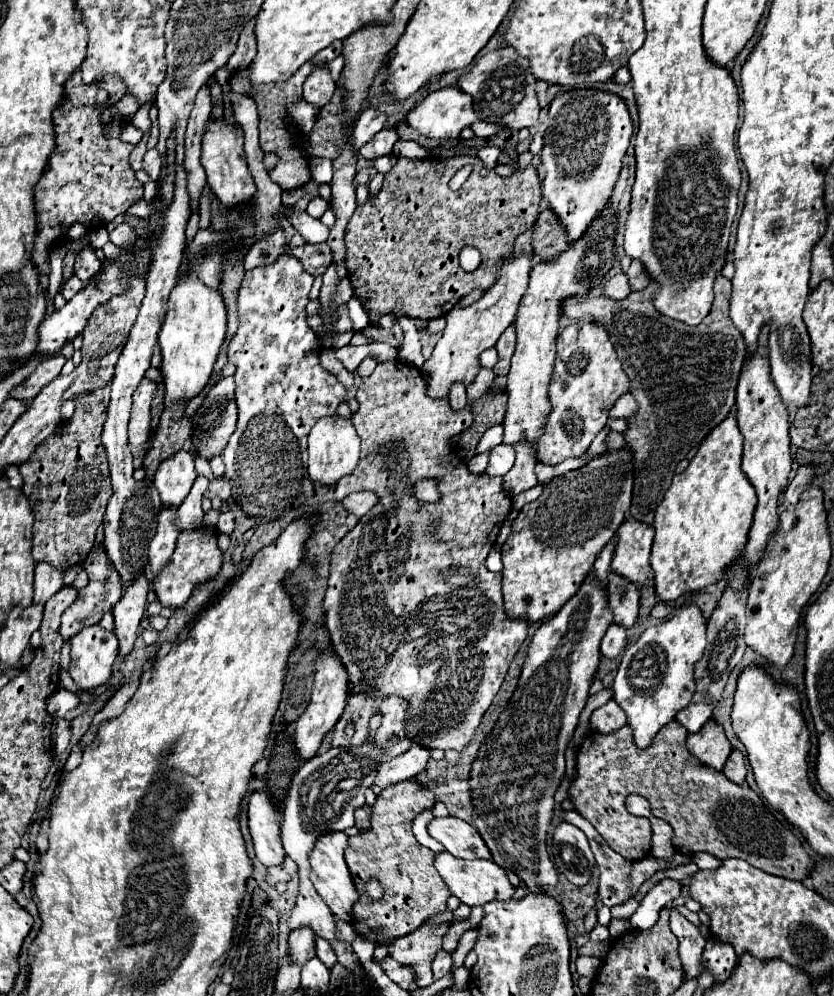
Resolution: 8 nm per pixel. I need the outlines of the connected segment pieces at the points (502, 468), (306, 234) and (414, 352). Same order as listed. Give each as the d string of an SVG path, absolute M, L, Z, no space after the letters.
M501 443L499 447L493 447L489 451L489 465L487 465L485 473L491 475L491 477L495 477L495 475L501 475L503 477L511 469L513 461L515 461L513 447L507 445L507 443Z
M297 213L297 215L289 215L291 225L303 235L303 239L307 243L323 243L329 235L329 227L325 227L319 219L311 217L309 213Z
M399 317L399 325L403 329L403 343L405 343L405 347L401 347L401 351L399 351L399 357L413 367L421 367L425 359L421 355L417 327L415 327L413 319L411 317Z

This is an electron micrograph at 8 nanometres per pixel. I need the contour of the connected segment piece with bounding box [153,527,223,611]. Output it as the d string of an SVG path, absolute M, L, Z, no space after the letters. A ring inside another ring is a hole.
M199 527L191 533L187 533L187 531L181 533L167 567L153 581L157 599L161 601L161 605L165 605L173 611L181 609L197 587L205 585L207 581L211 581L213 577L219 575L221 563L223 563L223 551L217 547L217 531L215 529Z

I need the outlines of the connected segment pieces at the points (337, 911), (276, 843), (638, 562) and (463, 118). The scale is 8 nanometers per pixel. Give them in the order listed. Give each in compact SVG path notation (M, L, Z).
M331 831L327 835L321 835L311 851L311 881L315 885L315 891L321 895L321 899L327 903L327 907L333 911L335 917L343 921L351 921L351 905L357 901L353 879L347 871L347 863L343 859L343 851L347 847L347 835L343 831Z
M267 791L251 795L249 831L253 837L257 859L265 867L279 865L285 855L279 839L279 823L281 823L281 813L279 807L271 803L271 795L267 795Z
M635 519L623 521L619 531L615 533L615 555L611 561L611 569L633 583L645 585L653 577L649 565L651 543L653 527Z
M457 85L429 93L409 115L407 123L431 139L459 139L463 127L477 121L473 101Z

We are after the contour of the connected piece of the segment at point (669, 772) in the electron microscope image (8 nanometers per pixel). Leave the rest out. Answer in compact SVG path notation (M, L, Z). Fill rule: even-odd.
M671 719L671 723L667 723L663 731L659 731L659 735L655 737L655 743L651 743L651 747L645 747L645 749L635 747L635 741L631 739L631 727L627 725L607 735L591 731L581 743L577 753L577 767L575 767L575 777L569 785L569 799L573 801L575 809L599 831L599 835L609 843L609 847L629 861L643 859L651 851L649 819L631 815L625 809L625 797L631 793L639 793L651 803L651 813L655 817L671 823L675 851L683 855L707 851L717 859L737 857L737 859L745 859L747 863L755 865L765 873L785 877L785 879L795 879L795 881L801 881L803 877L807 877L811 869L811 857L801 847L801 841L797 839L797 835L775 819L771 809L759 799L759 795L753 789L749 789L747 785L731 783L721 771L705 767L693 755L689 755L685 747L685 739L687 739L687 729L679 725L677 719Z

